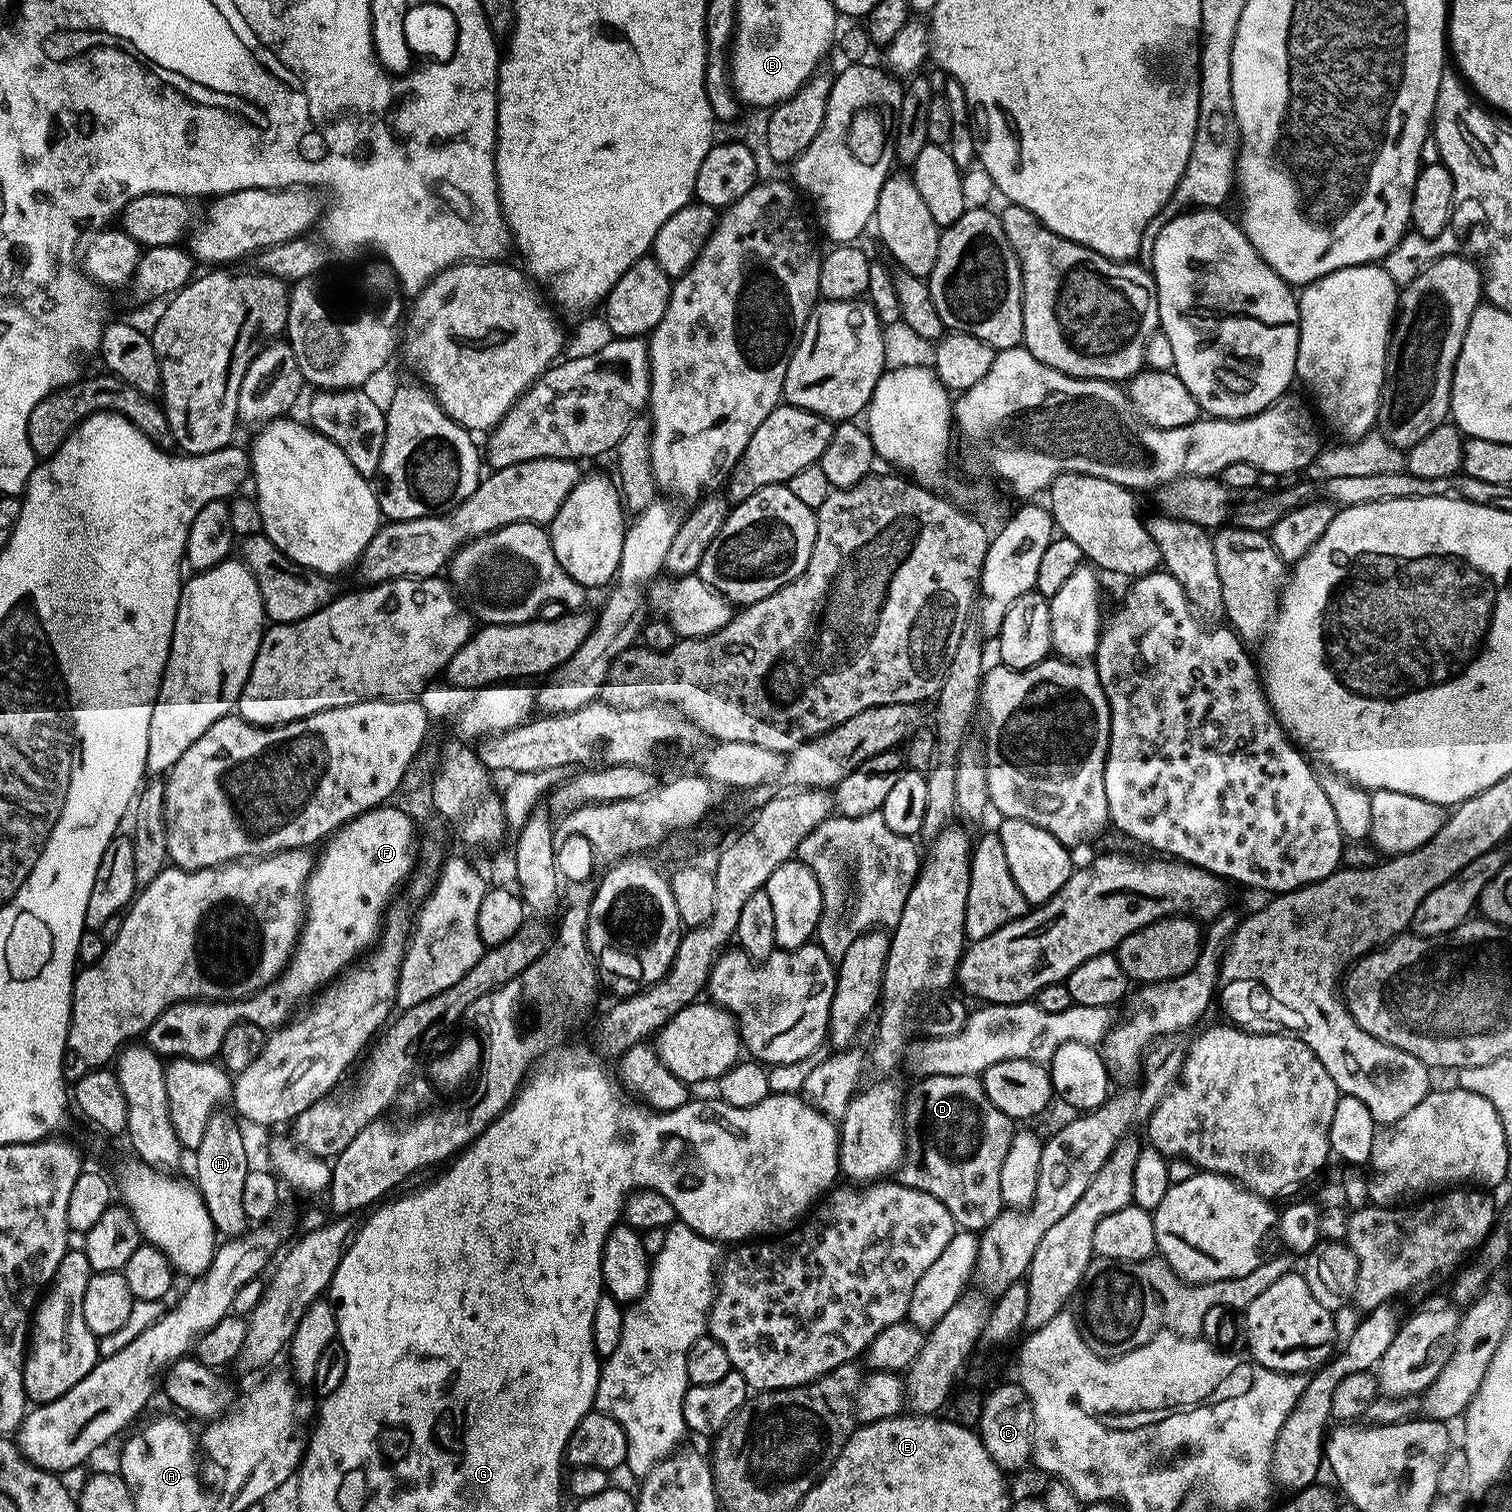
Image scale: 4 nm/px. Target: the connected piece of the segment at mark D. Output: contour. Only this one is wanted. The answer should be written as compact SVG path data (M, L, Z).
M925 1076L915 1082L917 1084L913 1086L912 1093L909 1096L907 1093L902 1104L904 1163L898 1169L899 1183L922 1190L926 1194L934 1194L934 1198L938 1198L938 1202L942 1202L942 1206L946 1206L946 1210L950 1210L957 1229L979 1234L984 1231L986 1226L990 1226L990 1222L994 1222L994 1218L998 1218L998 1214L1002 1210L1002 1194L998 1186L998 1174L1002 1174L1002 1162L1006 1162L1006 1150L1010 1150L1014 1121L1006 1114L1002 1114L1002 1110L998 1110L998 1106L994 1106L994 1102L990 1102L990 1098L986 1098L984 1082L980 1076Z

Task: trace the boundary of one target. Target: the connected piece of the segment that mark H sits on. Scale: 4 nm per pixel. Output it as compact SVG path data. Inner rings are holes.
M217 1110L210 1118L210 1122L206 1122L206 1134L202 1134L202 1142L194 1150L196 1156L194 1183L206 1202L206 1210L210 1210L210 1218L217 1233L221 1237L229 1238L242 1236L250 1228L246 1209L242 1206L242 1189L246 1183L250 1161L248 1148L244 1145L244 1136L236 1125L237 1117L231 1111L228 1111L229 1113L224 1111L228 1110Z

